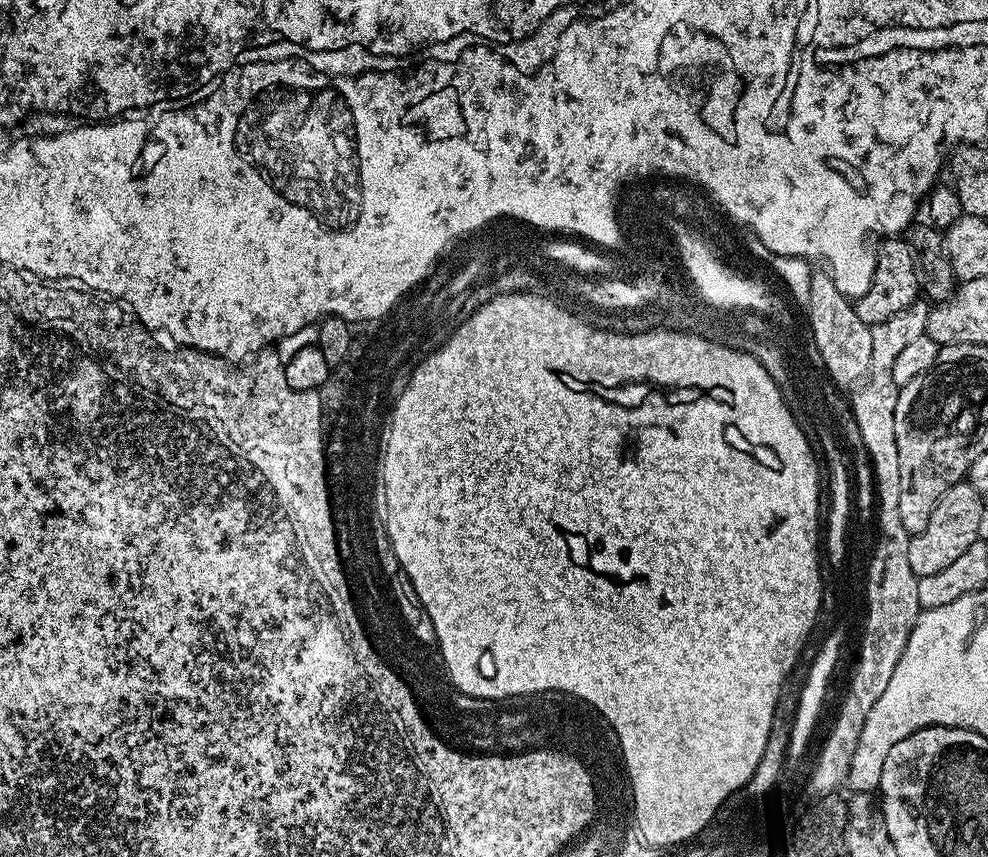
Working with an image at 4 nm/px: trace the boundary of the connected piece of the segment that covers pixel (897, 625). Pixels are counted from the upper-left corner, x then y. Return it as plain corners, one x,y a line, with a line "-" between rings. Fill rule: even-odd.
886,406
882,410
882,452
874,452
866,456
870,461
870,466
878,466
878,468
870,468
870,472
876,479
876,520
880,523
880,537
876,540
876,549
873,550
872,561
868,564
868,585
864,588
865,594
868,595
868,613
864,616
864,633
860,636
860,653
856,656
856,665
853,666
852,677
848,680
848,693
845,694
844,701
835,709
840,716
839,723
836,723
835,732
827,743
827,748
822,748
823,759
820,760
819,771
816,772
815,777
815,785
818,789
832,788
852,761
854,750
858,746
858,738
862,734
862,726
866,722
866,714
870,714
874,702
882,698
890,677
894,675
894,666
898,666
898,658
902,658
906,650
910,630
922,611
918,602
918,578
914,570
910,570
910,537
906,526
902,526
902,517
898,515
898,493
902,477
898,475
898,442
894,442
894,416
888,416

